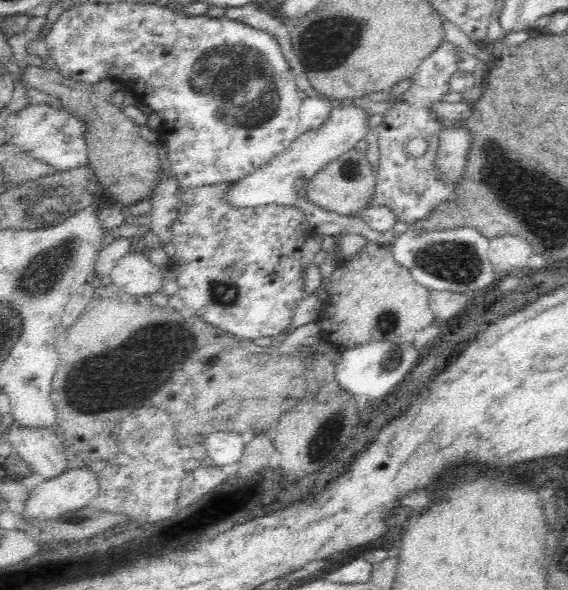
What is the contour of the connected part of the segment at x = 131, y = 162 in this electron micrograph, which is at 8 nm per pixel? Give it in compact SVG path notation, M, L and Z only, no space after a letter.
M50 57L44 58L40 66L29 65L24 68L22 78L38 92L62 100L63 107L87 125L88 166L100 185L100 191L125 205L149 196L162 172L158 164L158 143L145 141L141 137L141 126L126 117L123 108L110 104L112 94L118 91L130 94L130 90L110 79L92 85L67 79Z

